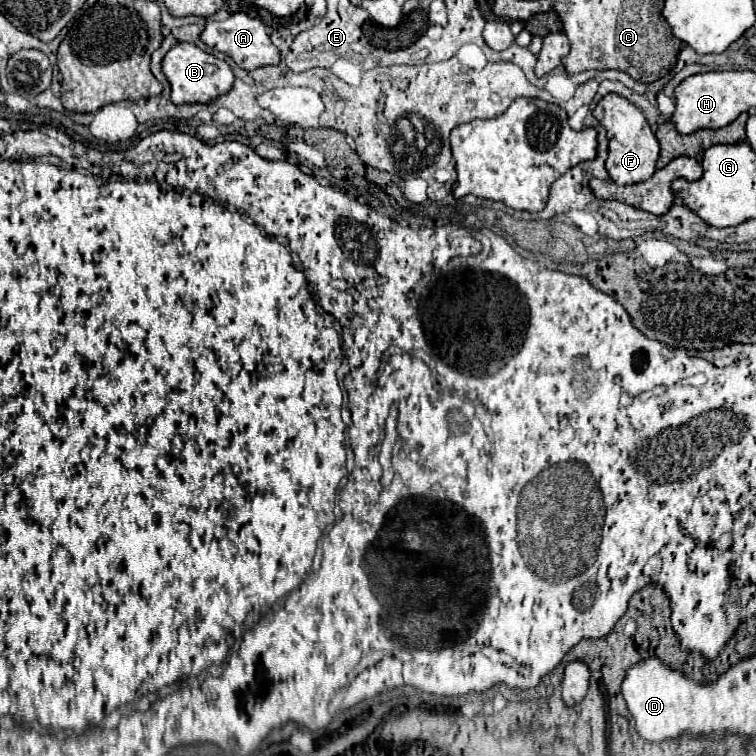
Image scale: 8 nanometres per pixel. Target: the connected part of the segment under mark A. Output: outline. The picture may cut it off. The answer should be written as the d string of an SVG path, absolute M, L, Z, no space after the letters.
M236 12L224 22L208 22L204 32L200 34L200 40L210 48L228 54L244 70L256 70L260 66L280 62L280 50L270 42L270 36L266 34L266 26L258 18L250 18L244 12Z

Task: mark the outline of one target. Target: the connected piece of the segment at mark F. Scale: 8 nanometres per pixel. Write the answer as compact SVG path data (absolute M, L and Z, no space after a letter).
M606 94L598 102L594 110L594 118L608 130L610 152L606 160L606 170L610 174L610 180L614 180L616 184L636 184L636 182L648 180L656 170L656 160L660 156L660 144L654 132L650 130L642 110L638 110L632 102L628 102L626 98L618 94Z

